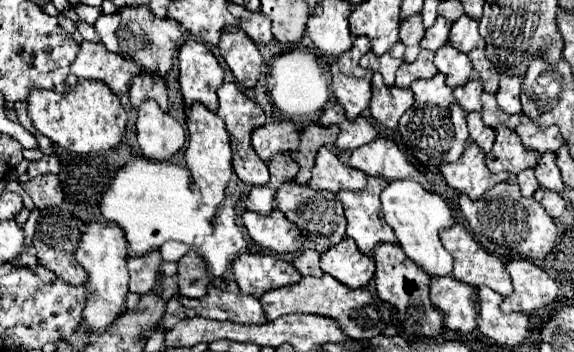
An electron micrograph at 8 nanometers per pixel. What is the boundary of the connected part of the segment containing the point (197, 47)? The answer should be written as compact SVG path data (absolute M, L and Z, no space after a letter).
M188 40L182 44L178 52L180 64L180 88L186 106L194 102L204 104L208 110L218 110L216 90L224 82L224 72L216 60L216 56L208 50L206 44Z

